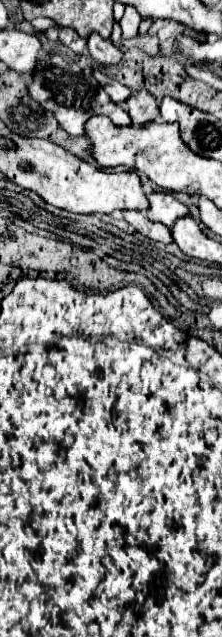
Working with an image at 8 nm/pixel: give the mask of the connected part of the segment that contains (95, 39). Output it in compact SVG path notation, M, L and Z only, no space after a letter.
M96 32L88 38L88 52L100 64L118 64L122 58L122 52L110 40L100 38Z

